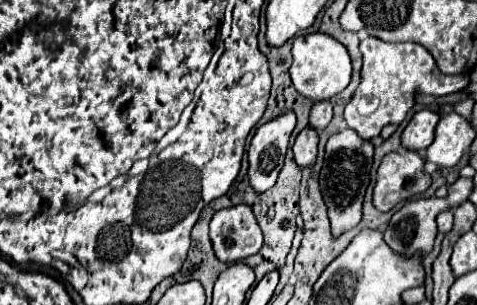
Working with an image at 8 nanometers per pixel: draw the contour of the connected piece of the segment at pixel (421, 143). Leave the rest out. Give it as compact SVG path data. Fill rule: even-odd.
M420 109L414 113L406 129L402 131L402 145L406 149L418 151L426 149L434 141L434 129L440 121L440 115L430 109Z

